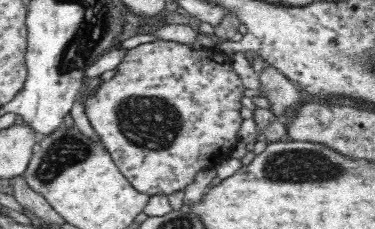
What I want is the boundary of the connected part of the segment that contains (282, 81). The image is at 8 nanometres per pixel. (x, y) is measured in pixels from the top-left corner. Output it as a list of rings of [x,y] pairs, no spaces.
[[[265,67],[259,79],[260,95],[271,101],[272,110],[278,117],[304,102],[299,89],[277,67]]]

